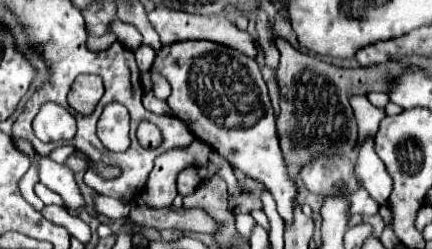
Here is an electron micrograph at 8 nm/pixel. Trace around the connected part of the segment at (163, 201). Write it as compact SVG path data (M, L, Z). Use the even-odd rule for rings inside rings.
M192 141L186 149L170 149L156 157L154 169L148 175L148 181L142 191L142 199L148 207L170 207L176 191L176 177L182 169L190 165L206 165L210 147L202 141Z

